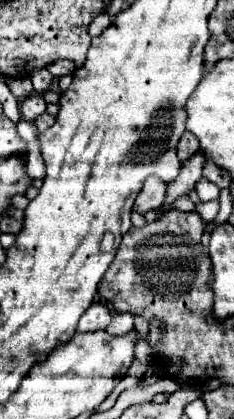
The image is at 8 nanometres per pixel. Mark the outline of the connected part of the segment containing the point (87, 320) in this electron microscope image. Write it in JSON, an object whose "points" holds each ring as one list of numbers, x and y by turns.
{"points":[[93,302,91,308,87,308,87,312,83,312,77,330,83,330,83,332,105,330,109,322,111,322,111,310,101,302]]}

